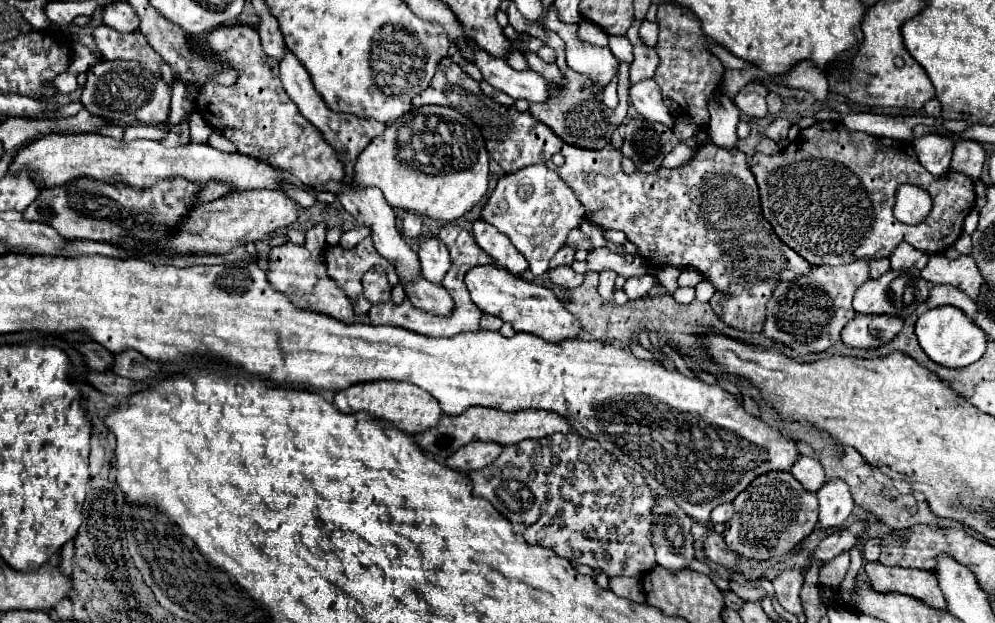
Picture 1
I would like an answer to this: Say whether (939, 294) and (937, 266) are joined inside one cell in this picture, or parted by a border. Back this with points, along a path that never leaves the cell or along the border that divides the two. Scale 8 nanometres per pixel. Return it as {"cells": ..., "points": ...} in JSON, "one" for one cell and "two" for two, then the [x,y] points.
{"cells":"two","points":[[932,285],[953,285],[955,288],[961,289],[965,293],[965,296],[968,296],[970,299],[975,300]]}

